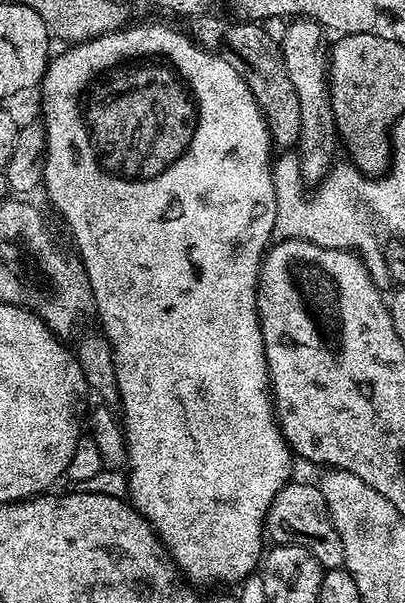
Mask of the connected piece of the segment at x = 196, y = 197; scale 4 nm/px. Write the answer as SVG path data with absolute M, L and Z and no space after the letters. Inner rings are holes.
M144 23L141 27L136 26L129 25L123 27L121 31L112 31L109 35L103 35L85 43L69 46L67 49L64 49L64 52L57 59L55 56L49 62L48 69L44 72L44 78L38 87L40 103L44 106L44 119L42 118L44 129L44 181L42 187L43 190L48 190L49 201L56 206L57 213L64 218L65 225L72 230L72 239L76 242L77 247L75 250L78 252L78 258L83 263L90 281L94 315L100 318L99 330L108 339L109 345L112 347L113 367L116 370L116 383L123 407L122 428L126 444L126 470L128 469L128 487L132 490L130 502L136 508L136 512L144 516L144 520L152 525L156 538L164 544L173 564L175 564L179 574L185 580L191 581L193 584L220 582L240 585L255 572L252 571L255 567L257 570L258 564L261 562L262 552L265 550L264 543L266 544L266 520L270 505L277 493L293 478L292 459L294 460L294 452L288 446L286 440L284 440L284 435L280 431L280 424L276 421L276 408L272 402L272 388L268 382L266 349L262 341L260 315L256 311L256 285L260 281L260 265L270 244L273 242L272 230L274 229L274 213L276 212L274 181L272 180L273 160L271 158L268 159L268 147L270 148L268 123L264 119L264 114L260 112L260 106L254 101L246 81L238 73L238 69L234 69L234 65L230 65L230 61L226 61L222 56L214 54L213 51L207 51L204 47L199 47L192 40L192 36L183 30L180 30L181 32L175 31L174 28L167 27L164 23Z

